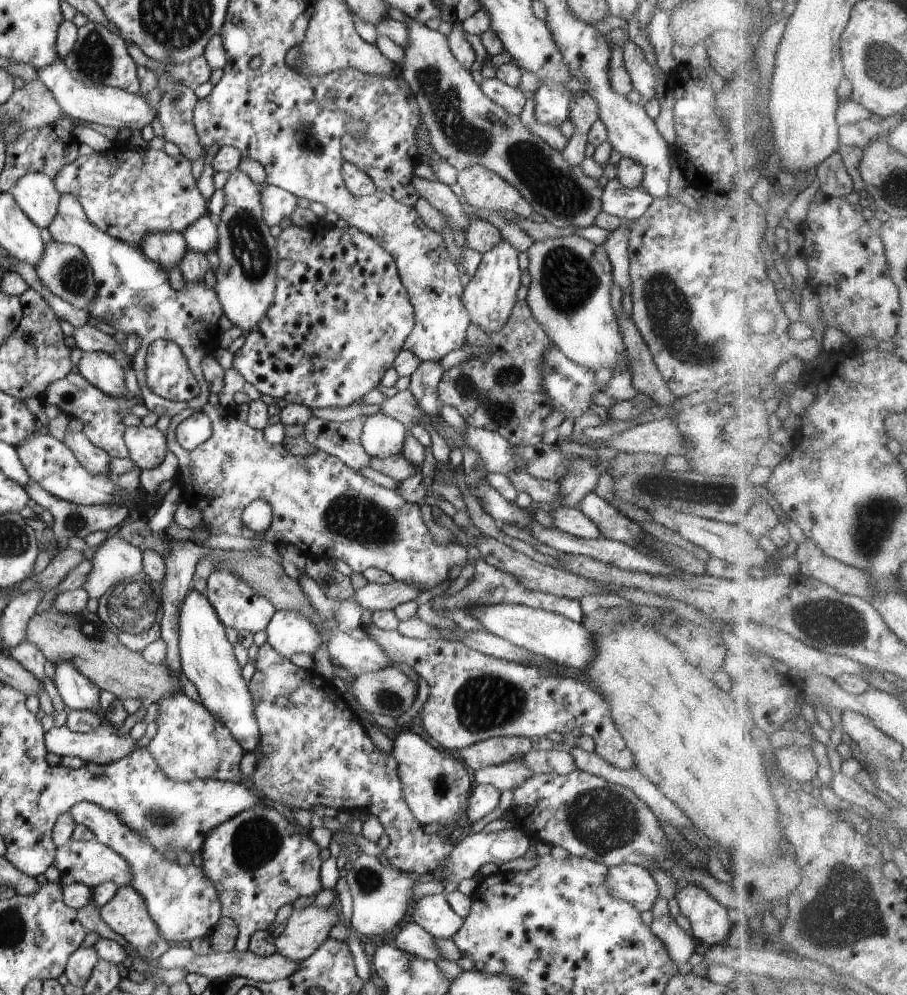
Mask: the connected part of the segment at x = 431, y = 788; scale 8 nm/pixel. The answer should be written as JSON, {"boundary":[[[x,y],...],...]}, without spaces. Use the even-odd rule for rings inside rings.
{"boundary":[[[397,729],[390,734],[393,740],[391,756],[397,762],[401,793],[416,820],[422,826],[433,822],[443,826],[454,824],[454,818],[460,814],[462,806],[467,806],[470,791],[474,787],[474,781],[470,780],[469,770],[464,767],[463,761],[432,747],[412,729]]]}

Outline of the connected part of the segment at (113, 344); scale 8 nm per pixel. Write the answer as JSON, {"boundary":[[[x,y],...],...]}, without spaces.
{"boundary":[[[85,324],[76,327],[72,332],[74,342],[82,352],[103,352],[112,354],[115,350],[122,348],[120,344],[110,335],[107,328]]]}

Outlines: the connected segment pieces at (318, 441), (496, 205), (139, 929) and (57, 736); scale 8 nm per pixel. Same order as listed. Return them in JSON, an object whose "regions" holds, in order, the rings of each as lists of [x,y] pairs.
{"regions":[[[[312,416],[305,424],[303,436],[317,451],[338,457],[352,470],[361,471],[371,459],[360,444],[362,429],[363,422],[358,418],[339,422]]],[[[480,165],[459,171],[457,183],[468,204],[476,209],[511,212],[522,219],[530,219],[534,214],[530,203],[506,179]]],[[[130,885],[121,886],[113,894],[113,897],[100,907],[100,918],[108,925],[110,930],[114,930],[118,936],[122,936],[126,942],[130,942],[138,951],[139,956],[146,962],[154,964],[161,954],[169,948],[168,941],[158,932],[158,927],[154,924],[146,903],[141,894]]],[[[104,721],[87,733],[72,732],[66,725],[45,732],[47,752],[58,756],[76,756],[85,763],[107,765],[120,760],[136,749],[129,734],[120,734],[119,727]]]]}

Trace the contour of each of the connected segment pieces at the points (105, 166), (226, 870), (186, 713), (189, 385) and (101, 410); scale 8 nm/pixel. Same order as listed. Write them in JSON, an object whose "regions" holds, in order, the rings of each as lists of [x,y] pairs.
{"regions":[[[[114,145],[107,153],[92,153],[79,156],[75,161],[68,163],[59,170],[53,180],[60,194],[73,194],[82,205],[90,222],[110,236],[141,248],[141,238],[146,233],[182,232],[190,223],[196,222],[206,214],[206,200],[196,187],[197,178],[192,172],[192,163],[182,153],[168,156],[163,150],[131,148],[128,145]]],[[[264,802],[210,830],[199,850],[203,862],[201,869],[217,890],[222,916],[232,918],[238,925],[234,950],[248,951],[250,937],[256,931],[268,930],[281,906],[292,904],[300,896],[318,894],[323,889],[319,877],[323,860],[319,850],[310,836],[297,833],[284,815]]],[[[178,691],[160,699],[159,716],[155,720],[157,734],[147,749],[156,759],[164,774],[178,782],[196,779],[222,779],[240,783],[240,759],[246,751],[238,744],[232,733],[201,703]]],[[[152,342],[146,349],[146,386],[169,401],[191,401],[200,392],[187,358],[175,343]]],[[[70,371],[64,378],[51,382],[38,398],[44,406],[56,404],[61,412],[65,412],[71,418],[82,420],[82,432],[88,440],[94,446],[105,450],[111,457],[126,458],[129,456],[123,437],[126,426],[122,423],[122,418],[132,406],[140,403],[140,399],[128,389],[119,397],[113,397],[90,384],[80,373]]]]}

